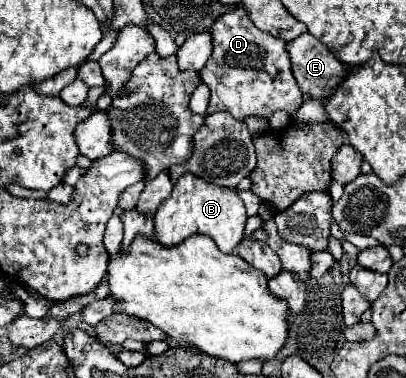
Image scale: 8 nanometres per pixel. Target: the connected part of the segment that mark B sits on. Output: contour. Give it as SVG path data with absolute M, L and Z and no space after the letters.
M188 172L180 176L180 180L174 184L170 198L164 202L164 206L158 208L154 216L154 238L158 244L170 248L184 242L188 236L206 234L218 244L222 252L234 252L244 238L246 218L248 216L244 204L236 190L208 184L206 180Z

